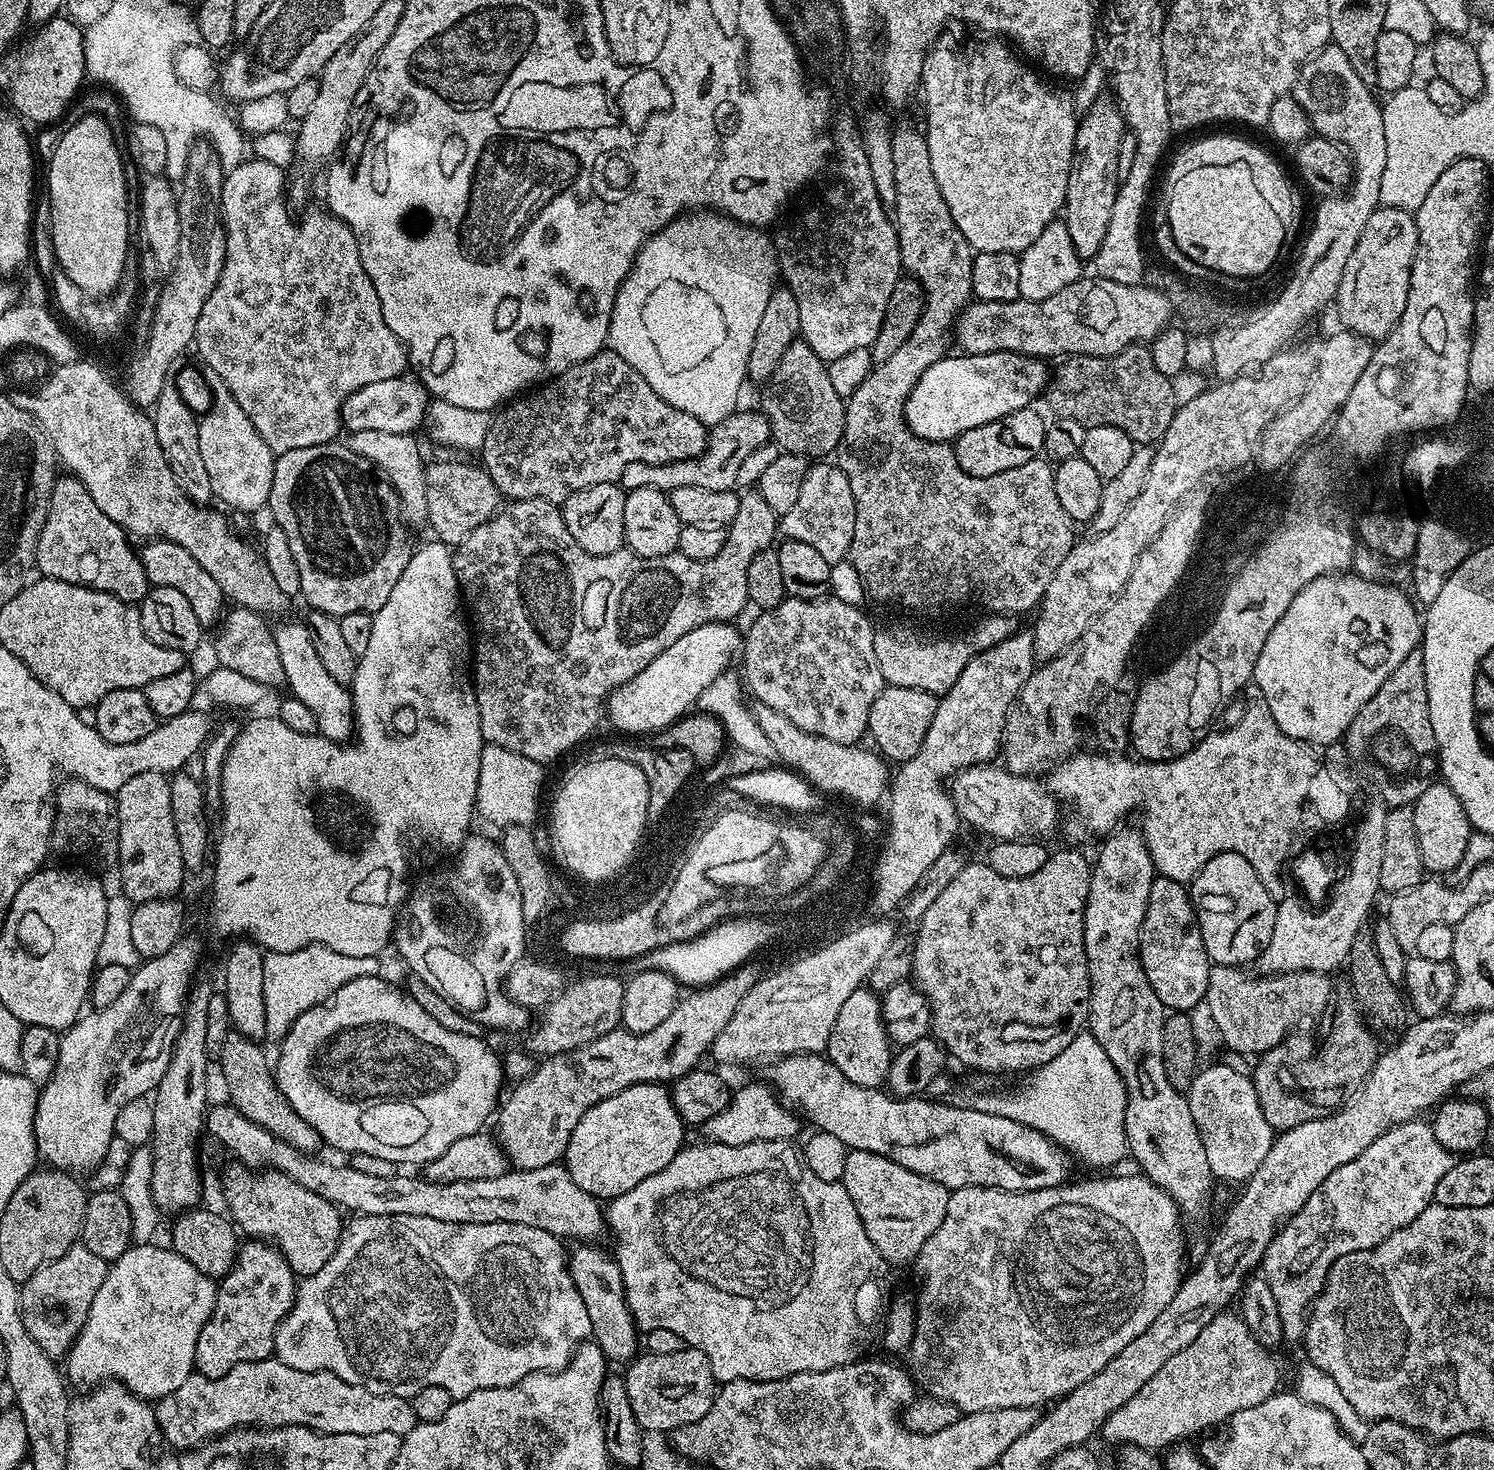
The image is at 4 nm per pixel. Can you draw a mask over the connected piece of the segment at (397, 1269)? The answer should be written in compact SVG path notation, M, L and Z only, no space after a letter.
M356 1214L349 1220L352 1221L350 1221L349 1224L347 1221L347 1223L343 1225L340 1233L340 1241L334 1250L334 1254L330 1258L330 1262L326 1262L326 1266L322 1266L322 1270L318 1270L314 1274L303 1277L303 1279L299 1281L296 1289L296 1301L293 1302L292 1309L281 1318L280 1325L276 1327L275 1359L281 1360L286 1366L294 1366L294 1370L332 1372L338 1378L342 1378L342 1382L350 1382L350 1386L362 1386L366 1390L370 1390L370 1394L386 1394L387 1396L403 1396L405 1398L410 1398L414 1394L418 1394L418 1390L422 1390L426 1386L442 1386L442 1390L446 1390L451 1394L453 1400L460 1400L464 1396L474 1394L474 1390L509 1388L511 1384L517 1384L522 1378L526 1378L535 1372L556 1372L560 1368L565 1368L572 1360L572 1354L576 1351L576 1345L581 1343L592 1331L590 1316L586 1314L586 1306L582 1306L582 1298L578 1294L578 1290L574 1286L574 1282L568 1273L566 1248L565 1252L563 1248L565 1245L562 1243L561 1237L550 1234L546 1230L538 1230L534 1226L515 1224L514 1222L455 1224L454 1222L438 1222L438 1218L418 1218L417 1216L407 1216L406 1214L398 1214L397 1216L362 1216Z

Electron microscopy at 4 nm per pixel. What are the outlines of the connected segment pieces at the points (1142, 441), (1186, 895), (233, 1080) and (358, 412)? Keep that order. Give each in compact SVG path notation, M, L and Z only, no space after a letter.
M1139 343L1122 349L1116 356L1077 356L1061 359L1046 389L1048 404L1062 418L1074 418L1085 428L1118 426L1140 446L1152 446L1166 434L1178 407L1174 386L1166 374L1154 366L1147 347Z
M1157 875L1150 886L1150 898L1146 902L1146 914L1140 927L1140 965L1165 1009L1172 1012L1191 1013L1192 1007L1203 1001L1208 989L1210 961L1200 933L1200 923L1196 920L1196 909L1192 907L1189 889L1181 881Z
M229 1030L226 1034L226 1038L222 1042L222 1050L218 1054L218 1060L220 1060L220 1072L224 1075L224 1084L228 1087L229 1097L227 1096L227 1099L232 1107L239 1110L246 1118L250 1118L250 1122L262 1126L282 1142L294 1146L299 1152L305 1154L315 1153L317 1151L316 1147L321 1147L322 1144L319 1134L314 1130L314 1126L310 1126L293 1110L290 1102L286 1102L282 1090L278 1090L276 1085L275 1075L270 1069L270 1060L264 1057L264 1052L260 1047L261 1045L257 1041L251 1040L248 1036L244 1036L235 1030Z
M408 374L396 376L372 382L344 400L341 423L351 433L358 430L389 431L390 434L415 433L427 419L429 403L430 393L417 378Z

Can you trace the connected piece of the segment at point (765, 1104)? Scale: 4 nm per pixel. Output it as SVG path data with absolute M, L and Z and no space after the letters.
M767 1083L764 1084L744 1084L737 1092L735 1089L731 1093L728 1108L722 1110L722 1114L714 1114L714 1118L702 1126L703 1139L726 1146L742 1146L759 1140L795 1141L802 1125L801 1117Z

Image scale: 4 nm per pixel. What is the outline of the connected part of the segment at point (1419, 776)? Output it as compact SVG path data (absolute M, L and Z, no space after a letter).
M1417 650L1406 654L1398 666L1394 666L1394 674L1378 686L1378 694L1358 710L1354 722L1350 722L1347 732L1342 737L1342 745L1348 751L1348 756L1364 768L1364 772L1376 783L1376 792L1388 808L1401 808L1404 804L1415 804L1416 800L1434 782L1438 772L1438 753L1434 726L1430 726L1430 706L1426 694L1426 666L1423 651Z

